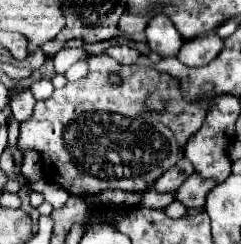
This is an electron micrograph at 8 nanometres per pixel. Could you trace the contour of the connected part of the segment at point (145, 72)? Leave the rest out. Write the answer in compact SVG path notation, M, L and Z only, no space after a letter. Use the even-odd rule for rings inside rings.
M109 54L91 56L87 60L89 74L77 82L67 82L63 88L55 90L51 98L37 100L31 118L23 120L19 126L19 140L17 148L23 150L35 150L41 154L41 160L45 160L45 172L51 176L53 182L57 182L61 188L65 188L71 196L97 196L103 190L127 190L127 192L141 192L153 186L153 182L165 174L171 166L177 164L177 160L183 158L183 148L189 142L189 138L201 128L205 122L207 110L215 96L207 94L197 102L189 102L183 96L181 84L171 74L159 72L155 68L147 68L141 64L121 64ZM117 72L123 76L123 84L119 88L113 88L107 84L107 74ZM159 92L167 102L165 114L151 114L145 110L143 100Z

